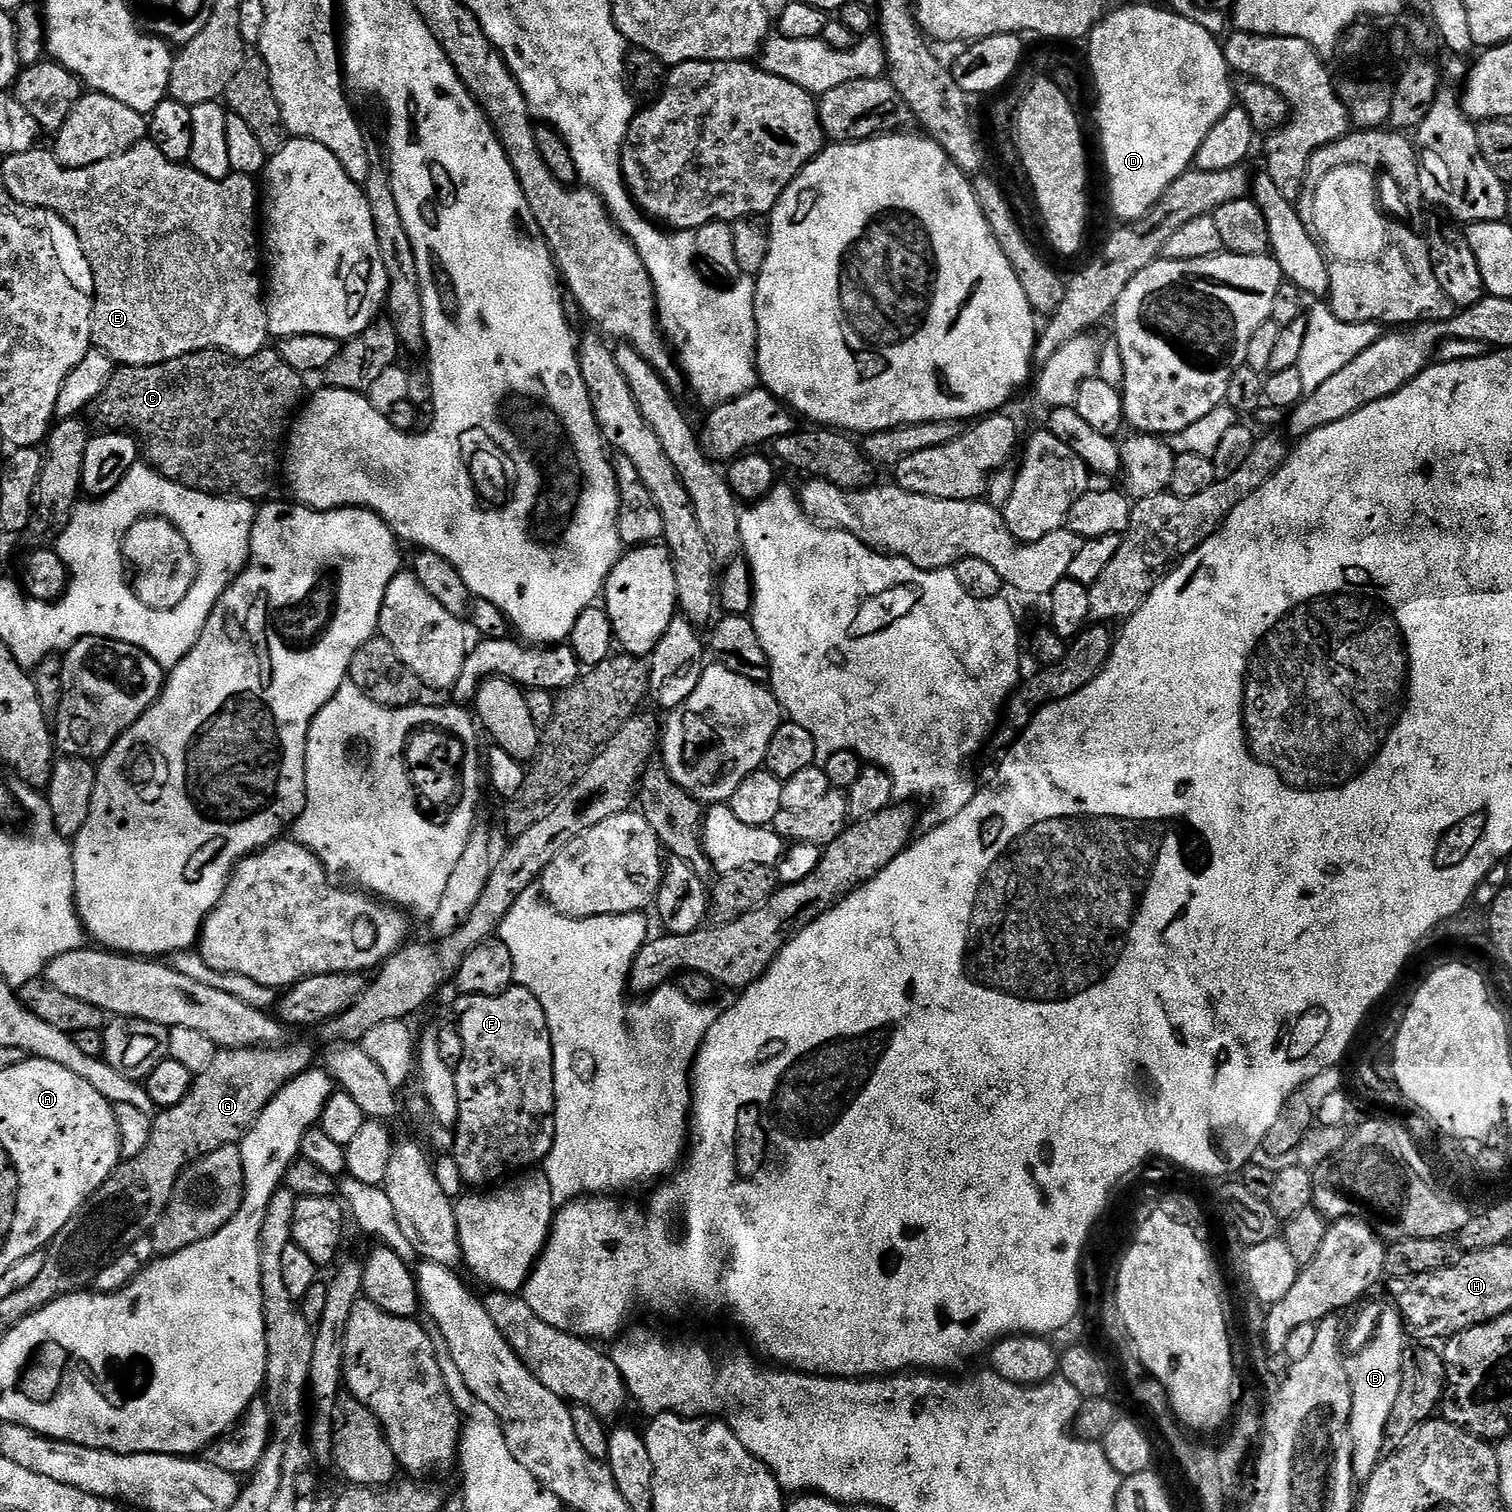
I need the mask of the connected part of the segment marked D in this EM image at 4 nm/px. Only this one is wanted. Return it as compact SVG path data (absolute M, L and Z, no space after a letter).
M1128 4L1125 8L1113 7L1105 15L1104 19L1092 29L1087 37L1088 44L1088 64L1092 67L1092 76L1096 79L1096 92L1100 95L1100 144L1104 147L1104 168L1108 171L1108 192L1112 195L1112 212L1120 219L1120 222L1135 222L1140 220L1149 212L1162 198L1162 194L1179 178L1182 166L1180 164L1189 163L1191 146L1199 146L1214 130L1214 126L1224 117L1228 109L1234 104L1234 80L1230 75L1230 69L1221 41L1215 40L1206 29L1200 24L1195 24L1192 20L1187 20L1187 15L1169 10L1167 7L1155 8L1152 4Z

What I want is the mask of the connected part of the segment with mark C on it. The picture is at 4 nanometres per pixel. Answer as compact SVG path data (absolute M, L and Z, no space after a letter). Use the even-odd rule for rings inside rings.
M215 350L191 352L161 364L147 364L137 368L117 367L112 373L110 382L106 382L106 390L102 390L102 394L92 405L90 412L91 415L96 415L96 420L101 424L99 426L101 429L109 432L127 432L135 436L142 445L143 459L148 467L153 468L159 476L165 476L167 480L192 488L195 492L206 492L238 500L260 502L267 497L264 495L271 490L272 479L278 476L278 465L282 460L282 445L285 443L286 433L289 431L290 425L305 399L304 380L305 377L296 372L294 366L286 366L286 362L281 358L279 351L276 350L272 350L272 352L271 350L265 350L246 357L231 356L229 352Z

